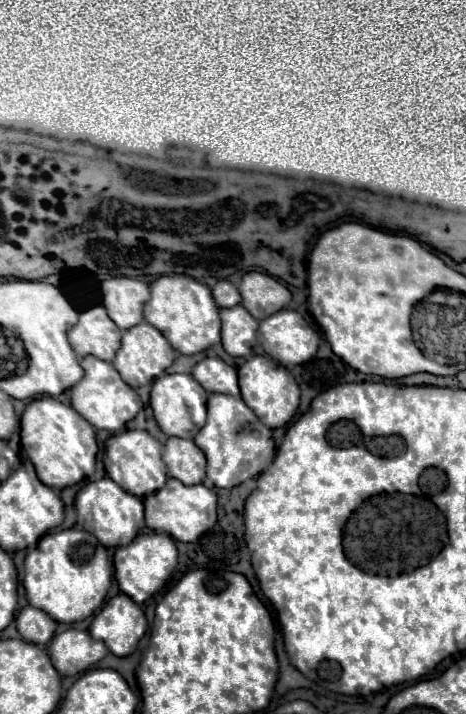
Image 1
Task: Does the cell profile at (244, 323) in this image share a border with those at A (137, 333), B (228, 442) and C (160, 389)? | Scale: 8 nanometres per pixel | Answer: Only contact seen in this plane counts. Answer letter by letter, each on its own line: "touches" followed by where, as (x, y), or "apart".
A: apart
B: apart
C: apart

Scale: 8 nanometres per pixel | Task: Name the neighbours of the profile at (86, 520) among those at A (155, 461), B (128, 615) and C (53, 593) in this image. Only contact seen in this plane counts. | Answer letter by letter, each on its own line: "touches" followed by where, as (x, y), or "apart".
A: touches (122, 488)
B: apart
C: touches (93, 536)

